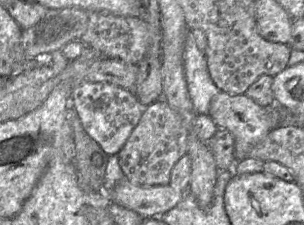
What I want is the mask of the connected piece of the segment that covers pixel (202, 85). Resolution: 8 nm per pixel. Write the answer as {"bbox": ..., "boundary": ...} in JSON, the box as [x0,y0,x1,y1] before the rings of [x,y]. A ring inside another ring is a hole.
{"bbox":[183,31,220,114],"boundary":[[[189,31],[183,48],[183,67],[187,89],[196,114],[209,114],[211,99],[220,92],[210,77],[206,57]]]}

